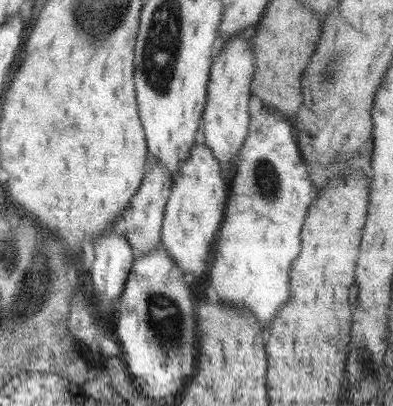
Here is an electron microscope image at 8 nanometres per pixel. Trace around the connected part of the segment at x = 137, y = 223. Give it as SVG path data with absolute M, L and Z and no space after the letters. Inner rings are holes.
M149 157L141 185L116 223L116 230L131 244L135 254L139 257L143 257L147 252L158 248L159 243L161 243L161 226L163 225L166 201L171 186L171 175L168 174L164 165L155 158Z

